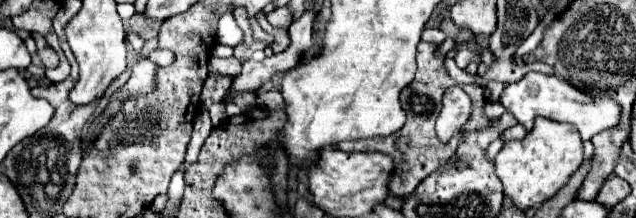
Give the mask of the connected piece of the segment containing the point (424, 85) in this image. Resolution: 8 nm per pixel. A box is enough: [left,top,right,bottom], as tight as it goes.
[338,43,456,201]

